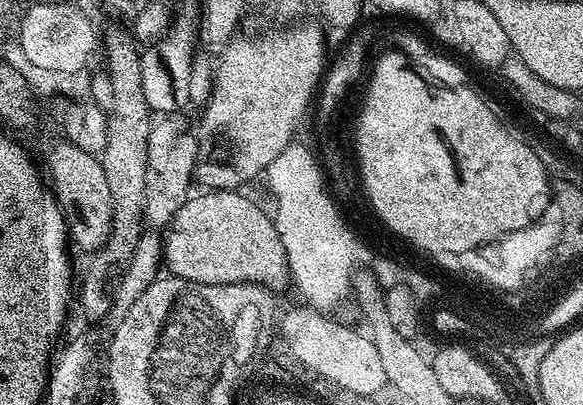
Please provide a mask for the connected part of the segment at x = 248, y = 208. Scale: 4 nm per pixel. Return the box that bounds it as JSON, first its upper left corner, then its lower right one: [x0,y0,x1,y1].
[163,190,289,290]

